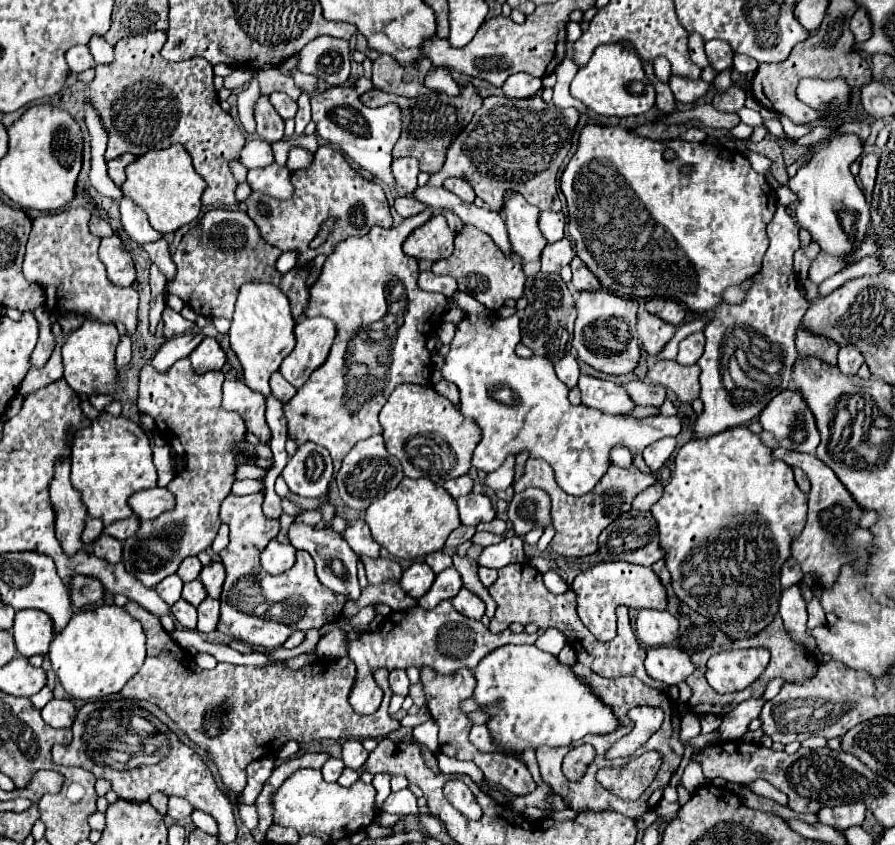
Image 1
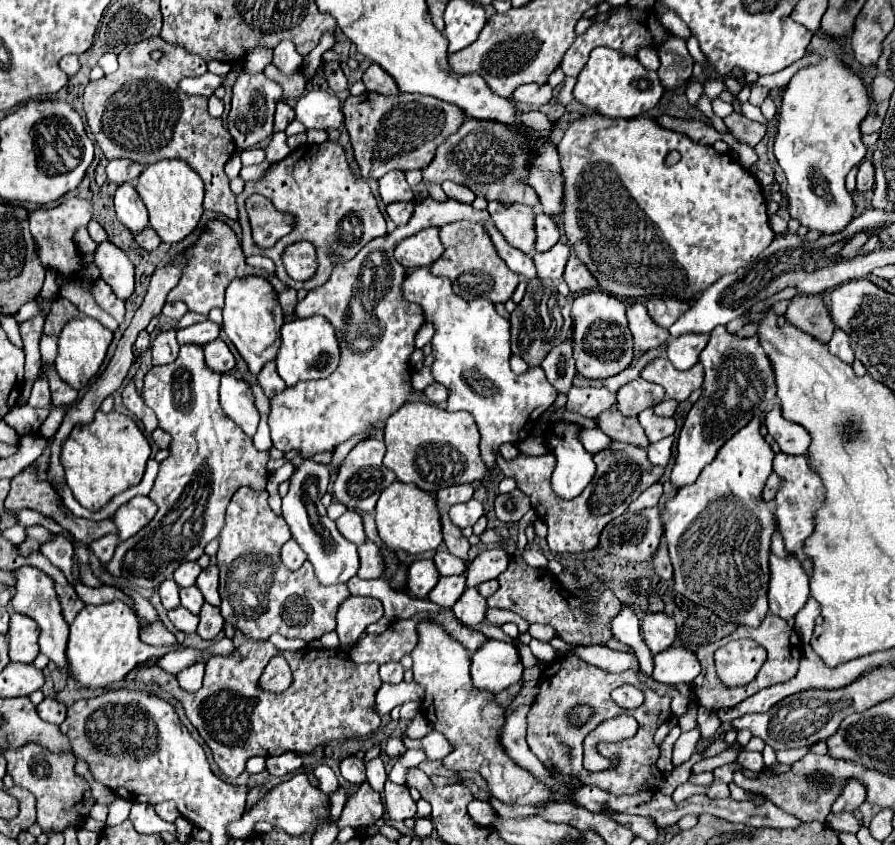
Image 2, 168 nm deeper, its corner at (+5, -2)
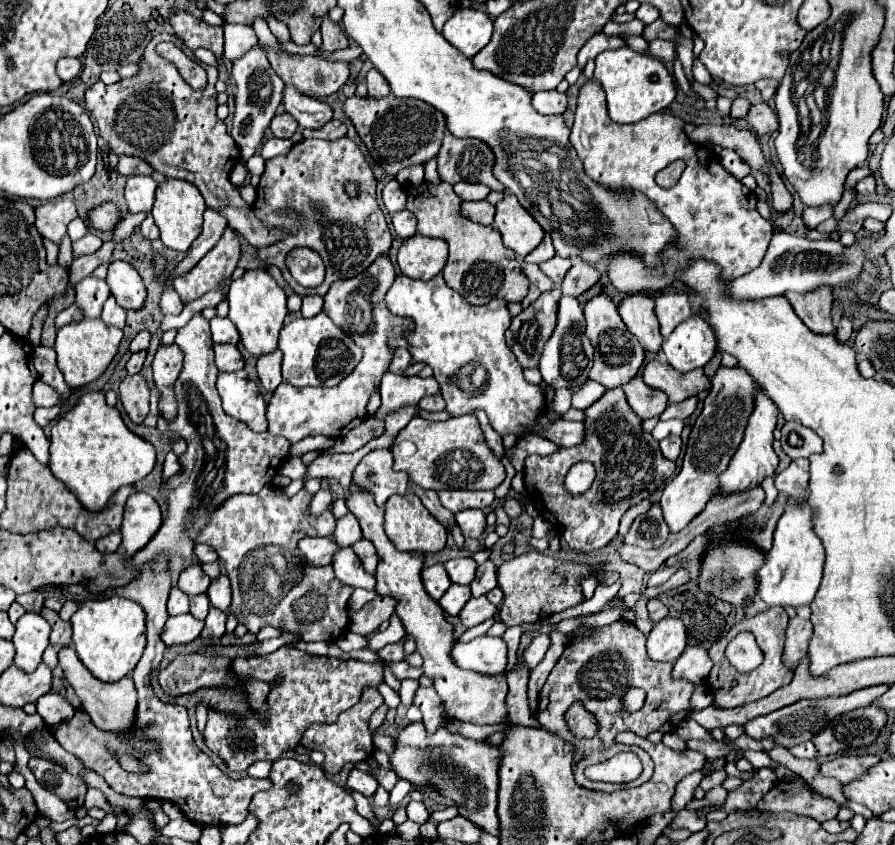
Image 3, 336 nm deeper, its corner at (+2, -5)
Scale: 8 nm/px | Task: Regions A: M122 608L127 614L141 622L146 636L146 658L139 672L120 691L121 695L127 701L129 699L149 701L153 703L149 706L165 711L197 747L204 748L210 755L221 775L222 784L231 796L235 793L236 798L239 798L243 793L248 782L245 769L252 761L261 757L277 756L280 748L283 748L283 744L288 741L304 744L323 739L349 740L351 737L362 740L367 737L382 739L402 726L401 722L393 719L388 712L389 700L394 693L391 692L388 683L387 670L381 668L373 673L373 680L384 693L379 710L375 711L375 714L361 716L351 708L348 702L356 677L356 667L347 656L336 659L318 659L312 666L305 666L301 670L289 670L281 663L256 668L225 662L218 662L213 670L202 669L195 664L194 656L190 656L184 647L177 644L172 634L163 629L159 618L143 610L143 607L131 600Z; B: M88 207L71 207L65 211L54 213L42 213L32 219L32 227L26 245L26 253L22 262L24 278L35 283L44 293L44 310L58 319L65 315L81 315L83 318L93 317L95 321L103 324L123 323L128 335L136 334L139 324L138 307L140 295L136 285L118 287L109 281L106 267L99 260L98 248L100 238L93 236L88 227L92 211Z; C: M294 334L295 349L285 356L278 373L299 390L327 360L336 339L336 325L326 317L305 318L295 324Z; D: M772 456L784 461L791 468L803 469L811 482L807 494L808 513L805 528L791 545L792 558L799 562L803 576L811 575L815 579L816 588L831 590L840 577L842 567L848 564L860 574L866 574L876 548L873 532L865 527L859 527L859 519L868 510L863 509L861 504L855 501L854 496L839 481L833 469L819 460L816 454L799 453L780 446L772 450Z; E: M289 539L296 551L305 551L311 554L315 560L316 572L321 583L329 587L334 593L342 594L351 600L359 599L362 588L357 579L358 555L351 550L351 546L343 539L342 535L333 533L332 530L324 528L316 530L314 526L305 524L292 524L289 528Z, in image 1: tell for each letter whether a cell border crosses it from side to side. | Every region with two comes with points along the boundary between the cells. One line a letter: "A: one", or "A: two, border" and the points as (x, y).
A: one
B: one
C: one
D: one
E: one

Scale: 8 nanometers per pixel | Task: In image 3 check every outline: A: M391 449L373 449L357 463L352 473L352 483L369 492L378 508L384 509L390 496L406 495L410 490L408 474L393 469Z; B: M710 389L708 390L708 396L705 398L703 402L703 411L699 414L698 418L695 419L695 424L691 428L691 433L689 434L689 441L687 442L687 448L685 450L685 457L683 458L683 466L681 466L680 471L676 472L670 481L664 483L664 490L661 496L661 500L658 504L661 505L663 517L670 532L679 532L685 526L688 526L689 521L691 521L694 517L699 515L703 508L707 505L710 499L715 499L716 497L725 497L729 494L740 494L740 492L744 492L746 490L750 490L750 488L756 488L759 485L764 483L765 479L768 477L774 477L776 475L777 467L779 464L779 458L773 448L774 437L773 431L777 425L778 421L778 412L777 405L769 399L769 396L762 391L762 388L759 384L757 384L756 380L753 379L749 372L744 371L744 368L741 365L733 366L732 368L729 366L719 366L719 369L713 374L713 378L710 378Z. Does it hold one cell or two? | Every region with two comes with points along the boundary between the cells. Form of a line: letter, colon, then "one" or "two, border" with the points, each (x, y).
A: one
B: two, border (762, 392), (754, 399), (742, 439), (726, 468), (717, 477), (717, 486), (711, 497)

